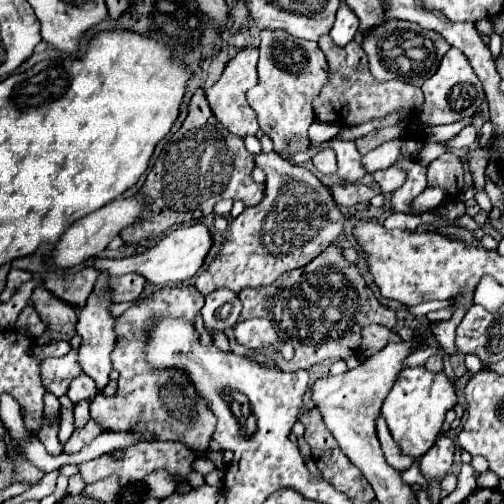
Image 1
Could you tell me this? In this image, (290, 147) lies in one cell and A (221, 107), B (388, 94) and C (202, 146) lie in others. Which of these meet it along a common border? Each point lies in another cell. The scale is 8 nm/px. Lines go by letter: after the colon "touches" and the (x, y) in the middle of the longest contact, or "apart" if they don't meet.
A: touches (252, 87)
B: touches (329, 77)
C: apart

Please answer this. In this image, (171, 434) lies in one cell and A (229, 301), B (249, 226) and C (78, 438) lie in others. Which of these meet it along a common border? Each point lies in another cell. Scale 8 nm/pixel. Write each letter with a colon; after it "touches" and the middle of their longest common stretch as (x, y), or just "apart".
A: touches (203, 304)
B: touches (198, 291)
C: touches (99, 422)

